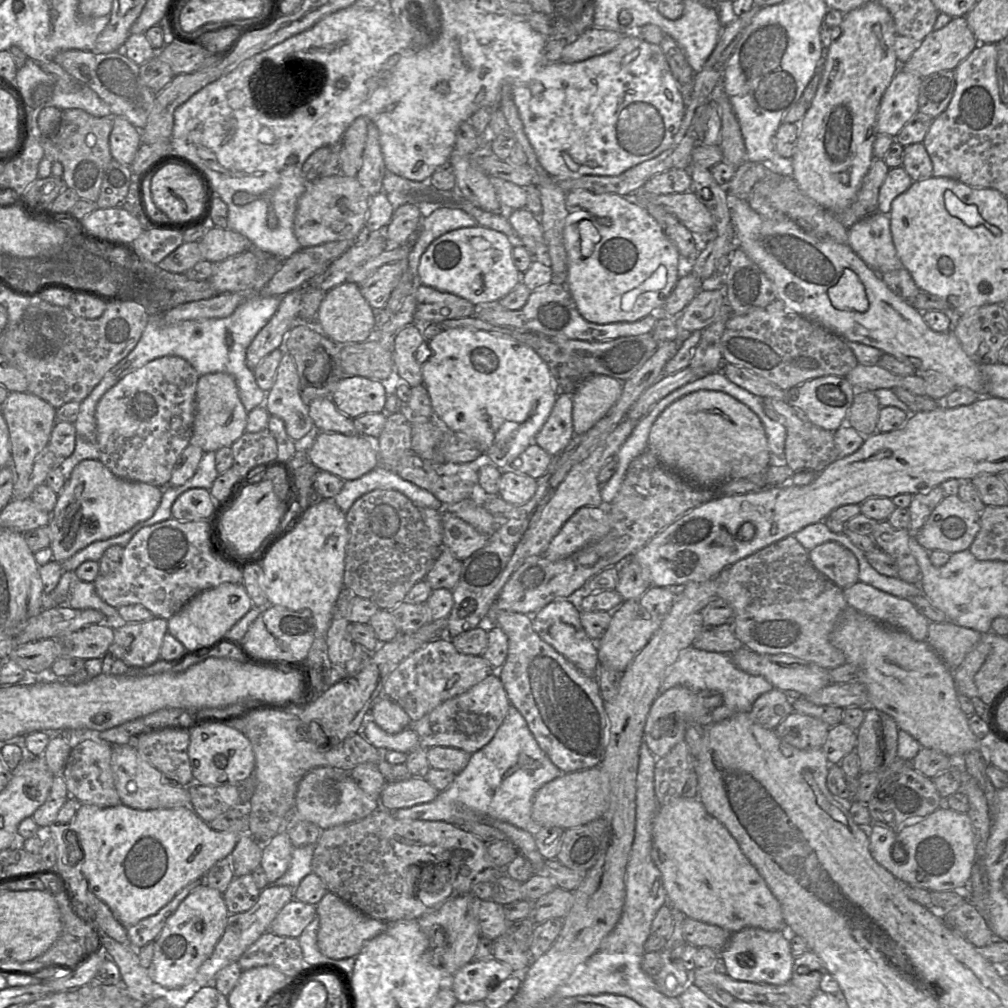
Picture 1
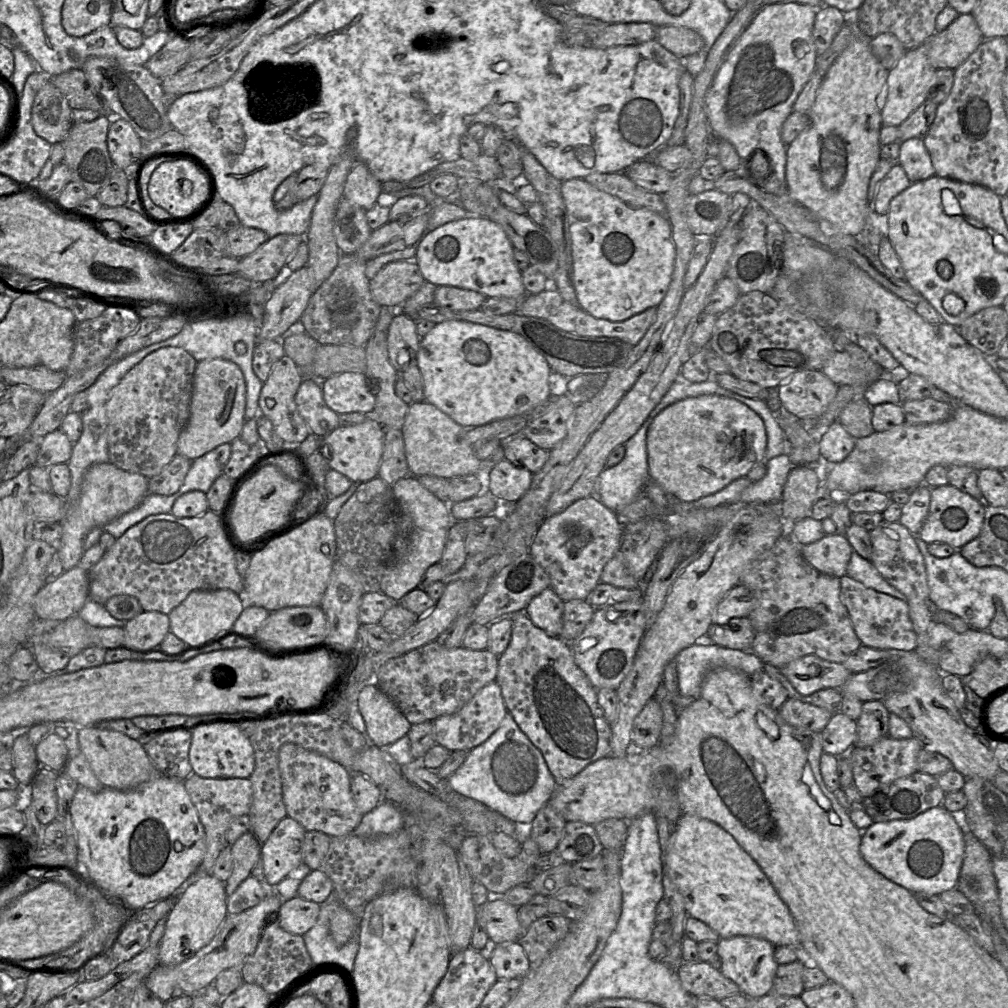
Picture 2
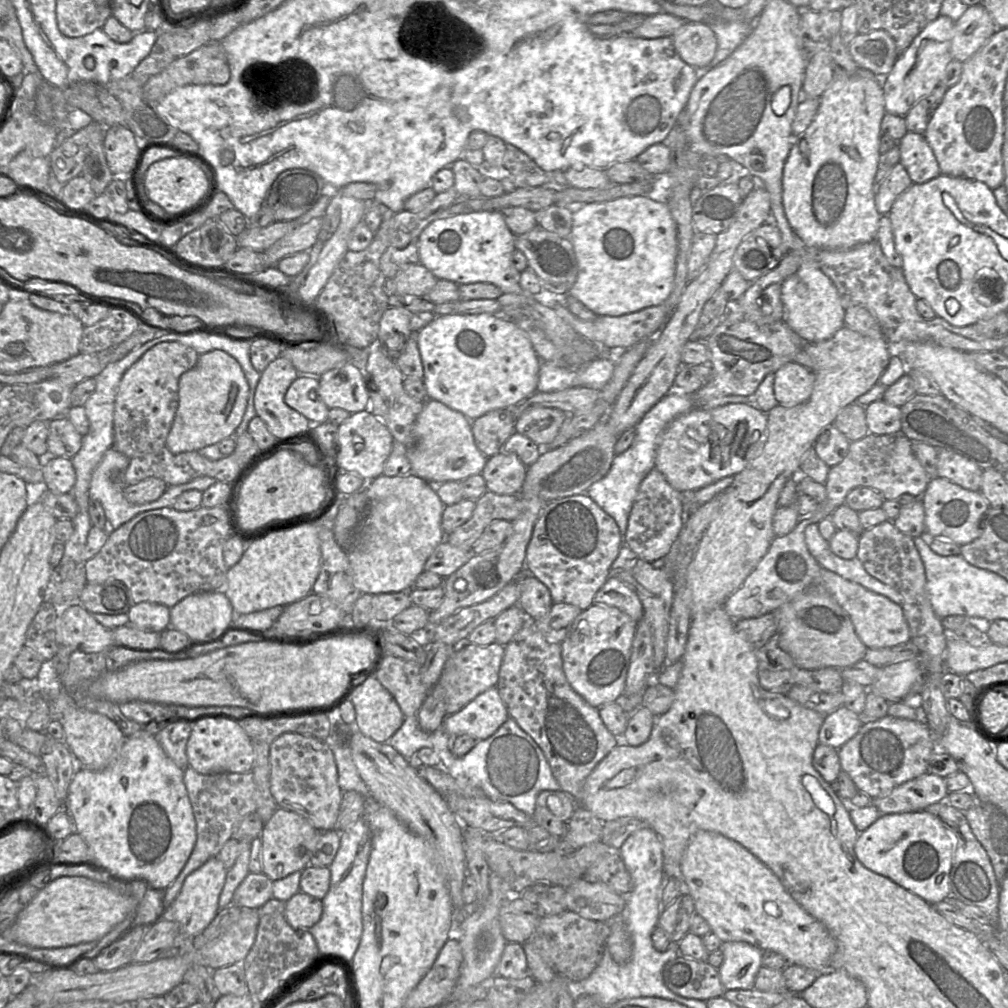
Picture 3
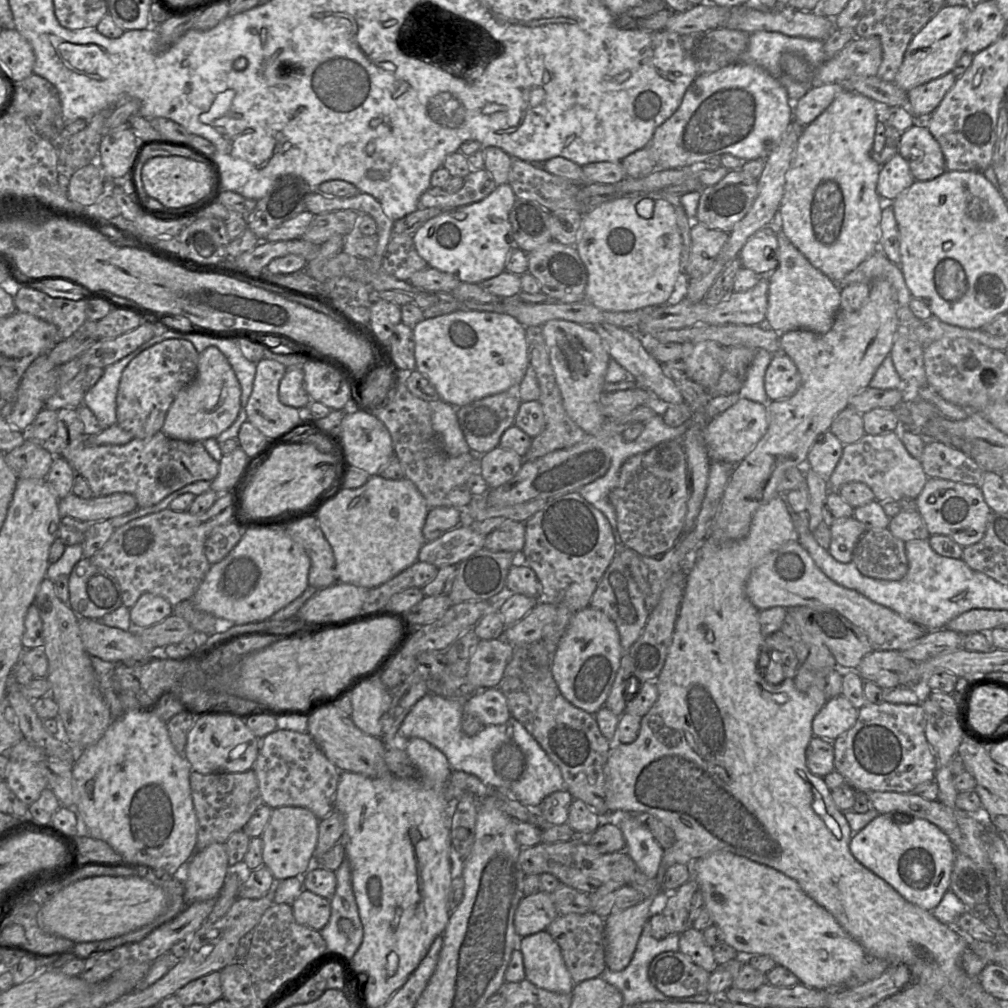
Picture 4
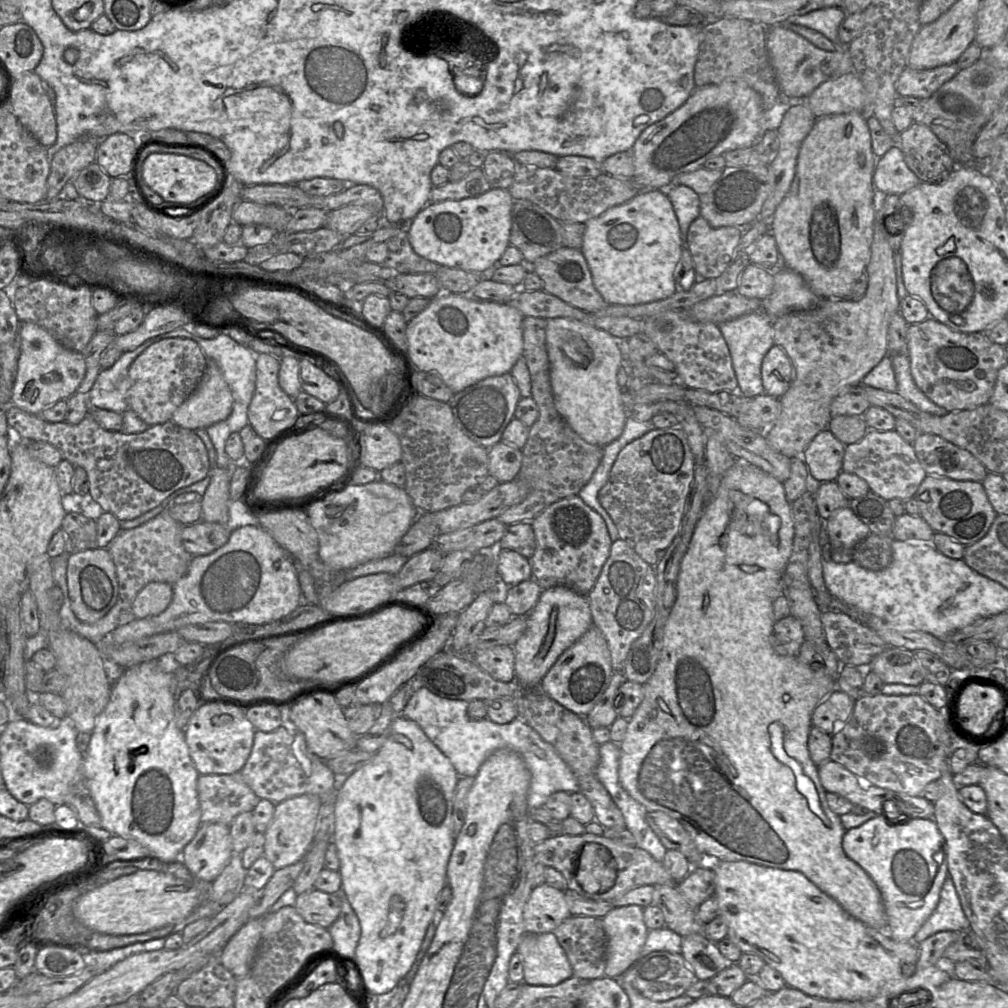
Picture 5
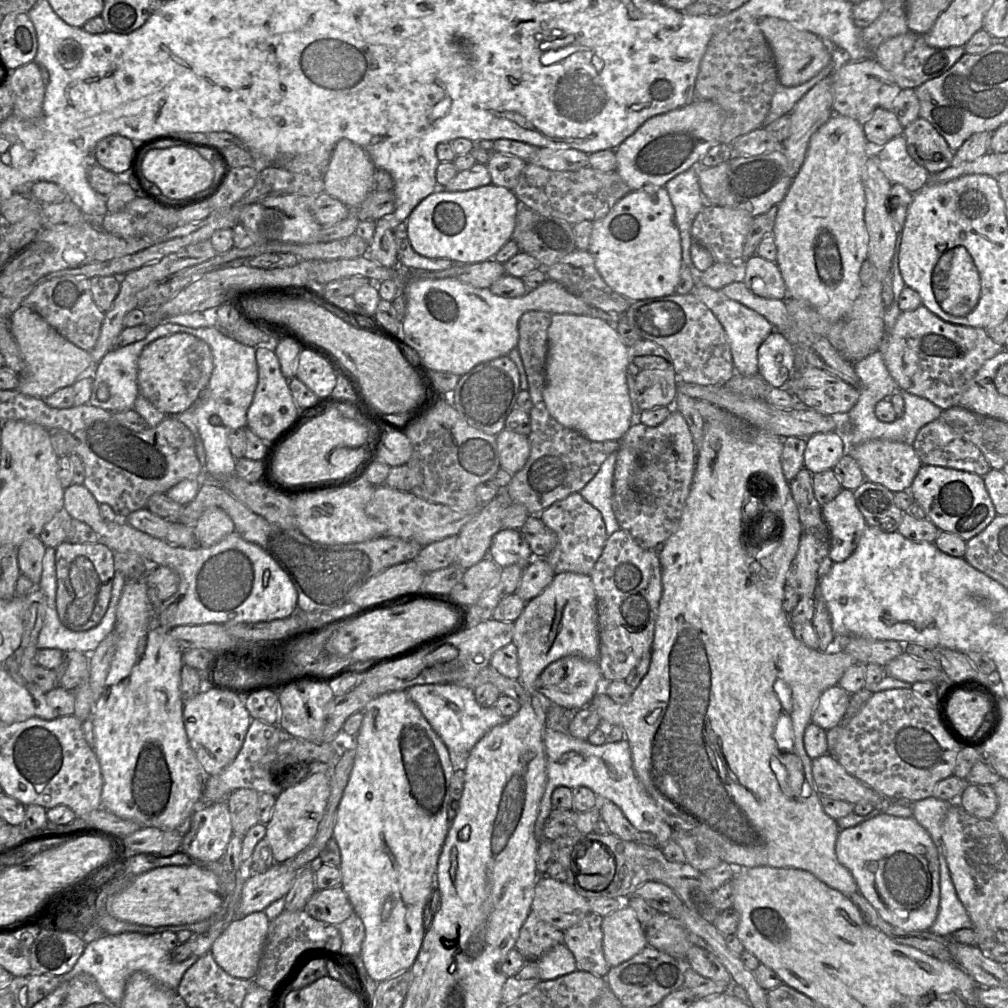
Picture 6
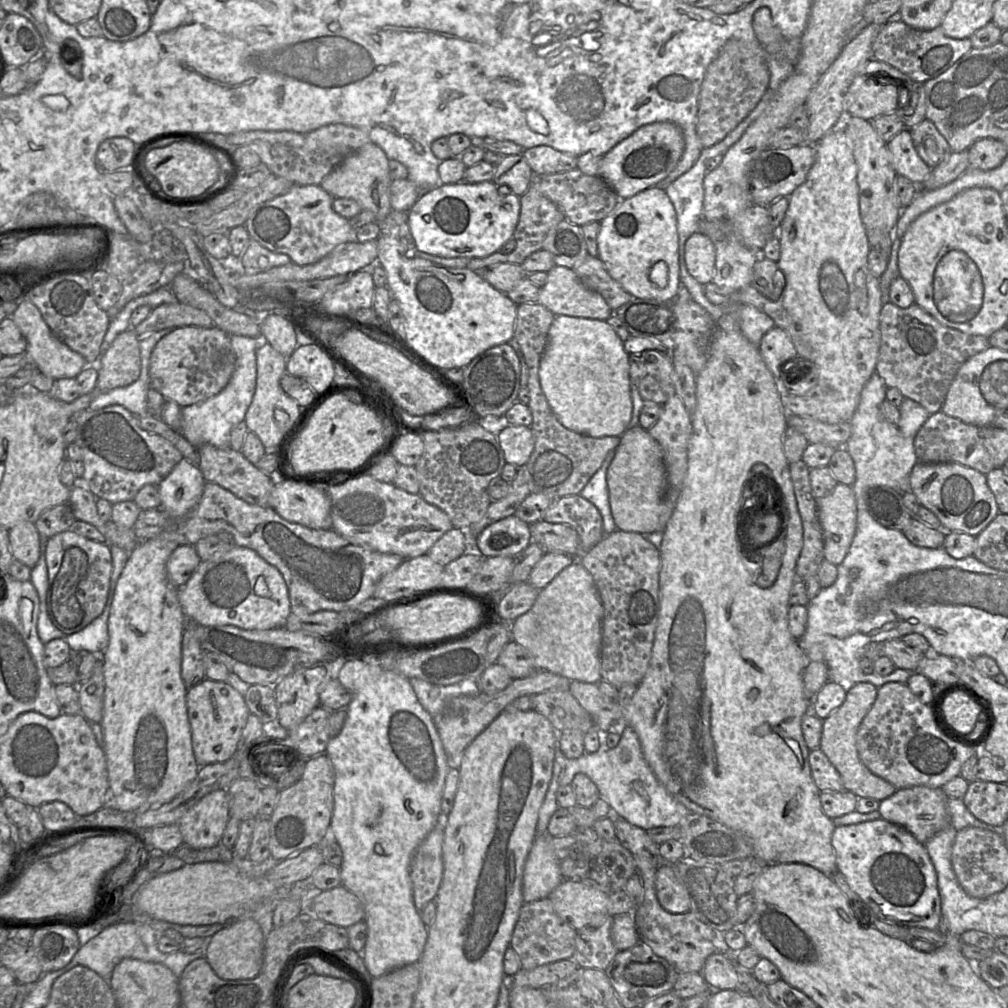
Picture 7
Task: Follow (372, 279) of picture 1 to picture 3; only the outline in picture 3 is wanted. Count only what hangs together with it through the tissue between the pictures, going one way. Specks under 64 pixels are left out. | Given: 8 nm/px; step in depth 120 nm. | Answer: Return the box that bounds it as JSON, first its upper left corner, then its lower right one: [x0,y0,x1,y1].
[385,264,438,297]

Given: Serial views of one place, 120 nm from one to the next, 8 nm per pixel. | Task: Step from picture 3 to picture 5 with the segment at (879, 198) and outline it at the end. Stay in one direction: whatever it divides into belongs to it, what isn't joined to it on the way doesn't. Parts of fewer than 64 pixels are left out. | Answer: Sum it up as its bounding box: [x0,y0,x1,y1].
[873,144,920,196]

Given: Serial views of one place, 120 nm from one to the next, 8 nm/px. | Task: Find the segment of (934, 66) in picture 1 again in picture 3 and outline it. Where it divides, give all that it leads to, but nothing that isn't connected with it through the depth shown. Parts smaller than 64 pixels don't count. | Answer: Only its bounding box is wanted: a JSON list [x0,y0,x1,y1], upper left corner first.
[951,3,997,62]

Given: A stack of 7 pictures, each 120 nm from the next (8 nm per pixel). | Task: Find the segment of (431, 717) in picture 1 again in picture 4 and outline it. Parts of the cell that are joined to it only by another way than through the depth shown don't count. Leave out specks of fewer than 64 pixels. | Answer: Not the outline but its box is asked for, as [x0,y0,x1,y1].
[463,688,511,726]

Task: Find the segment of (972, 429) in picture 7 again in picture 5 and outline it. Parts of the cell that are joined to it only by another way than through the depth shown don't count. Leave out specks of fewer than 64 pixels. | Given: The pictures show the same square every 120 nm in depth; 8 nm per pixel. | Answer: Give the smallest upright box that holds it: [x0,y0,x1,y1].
[912,433,988,482]

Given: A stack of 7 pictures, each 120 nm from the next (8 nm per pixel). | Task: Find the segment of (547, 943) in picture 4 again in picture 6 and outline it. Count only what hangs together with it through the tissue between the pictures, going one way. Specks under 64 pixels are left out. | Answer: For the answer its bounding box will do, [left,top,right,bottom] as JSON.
[535,944,577,981]

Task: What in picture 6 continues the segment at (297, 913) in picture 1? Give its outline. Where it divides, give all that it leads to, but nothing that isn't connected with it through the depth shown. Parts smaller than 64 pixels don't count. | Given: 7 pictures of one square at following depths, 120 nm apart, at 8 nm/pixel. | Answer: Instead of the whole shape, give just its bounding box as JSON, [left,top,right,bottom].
[303,886,354,924]

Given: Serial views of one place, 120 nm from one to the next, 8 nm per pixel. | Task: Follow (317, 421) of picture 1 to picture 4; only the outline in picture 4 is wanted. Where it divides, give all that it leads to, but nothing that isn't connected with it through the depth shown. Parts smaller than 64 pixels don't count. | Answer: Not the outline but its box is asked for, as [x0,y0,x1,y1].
[279,368,312,408]

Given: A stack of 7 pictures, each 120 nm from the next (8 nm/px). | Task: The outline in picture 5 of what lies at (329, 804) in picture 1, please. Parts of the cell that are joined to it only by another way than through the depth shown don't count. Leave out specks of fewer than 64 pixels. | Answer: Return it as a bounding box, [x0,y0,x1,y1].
[240,726,339,804]

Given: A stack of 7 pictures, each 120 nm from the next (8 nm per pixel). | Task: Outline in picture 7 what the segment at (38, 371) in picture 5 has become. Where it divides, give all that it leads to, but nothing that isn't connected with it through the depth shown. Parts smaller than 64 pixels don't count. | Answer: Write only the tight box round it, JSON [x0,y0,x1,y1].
[11,298,88,381]

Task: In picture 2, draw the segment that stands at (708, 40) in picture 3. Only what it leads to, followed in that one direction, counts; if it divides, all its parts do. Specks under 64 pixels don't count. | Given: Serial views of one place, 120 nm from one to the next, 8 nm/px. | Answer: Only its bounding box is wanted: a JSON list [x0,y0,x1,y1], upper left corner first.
[655,26,704,59]

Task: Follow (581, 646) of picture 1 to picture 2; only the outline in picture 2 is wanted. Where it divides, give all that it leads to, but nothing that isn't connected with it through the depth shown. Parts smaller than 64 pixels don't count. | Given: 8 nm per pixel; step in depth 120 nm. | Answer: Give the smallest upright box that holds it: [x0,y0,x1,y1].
[524,587,564,637]

